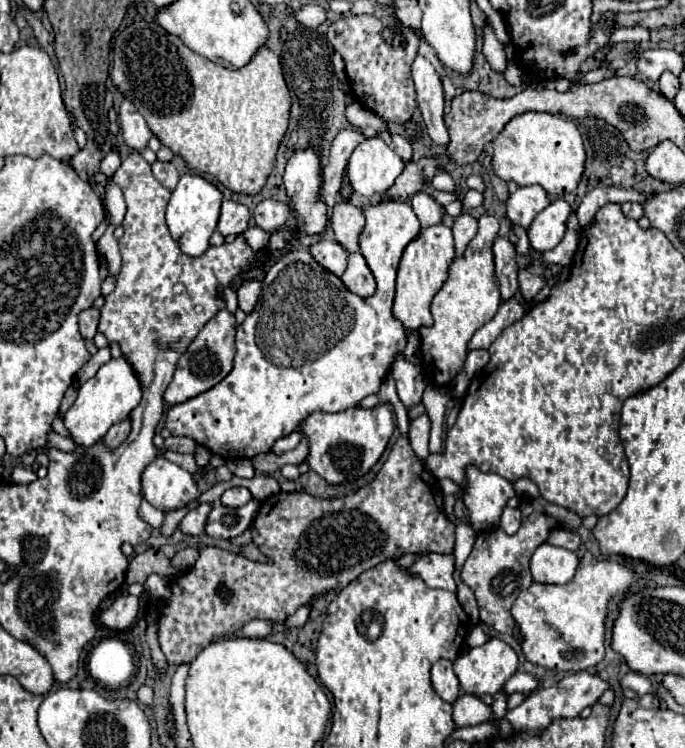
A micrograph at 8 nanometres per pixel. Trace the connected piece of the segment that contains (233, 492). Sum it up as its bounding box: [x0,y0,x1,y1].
[220,488,252,508]

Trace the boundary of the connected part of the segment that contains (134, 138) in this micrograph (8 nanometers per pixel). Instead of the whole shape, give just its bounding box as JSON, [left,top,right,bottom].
[118,100,154,152]

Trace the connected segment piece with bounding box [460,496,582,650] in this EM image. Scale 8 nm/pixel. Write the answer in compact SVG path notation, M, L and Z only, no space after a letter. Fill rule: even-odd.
M520 496L520 514L522 514L522 524L514 536L508 536L504 530L488 530L480 532L476 536L474 548L470 556L466 558L460 578L466 586L472 588L478 608L480 608L480 622L504 638L508 644L512 644L516 650L520 650L520 632L516 628L516 620L512 620L510 608L518 594L522 592L522 586L528 588L532 584L532 574L530 574L530 558L532 552L548 540L550 532L556 528L568 528L568 530L578 530L582 526L582 518L562 506L550 504L544 498L528 498Z

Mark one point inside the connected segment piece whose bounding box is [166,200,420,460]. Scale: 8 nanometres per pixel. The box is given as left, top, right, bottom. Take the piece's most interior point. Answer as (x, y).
(298, 352)

